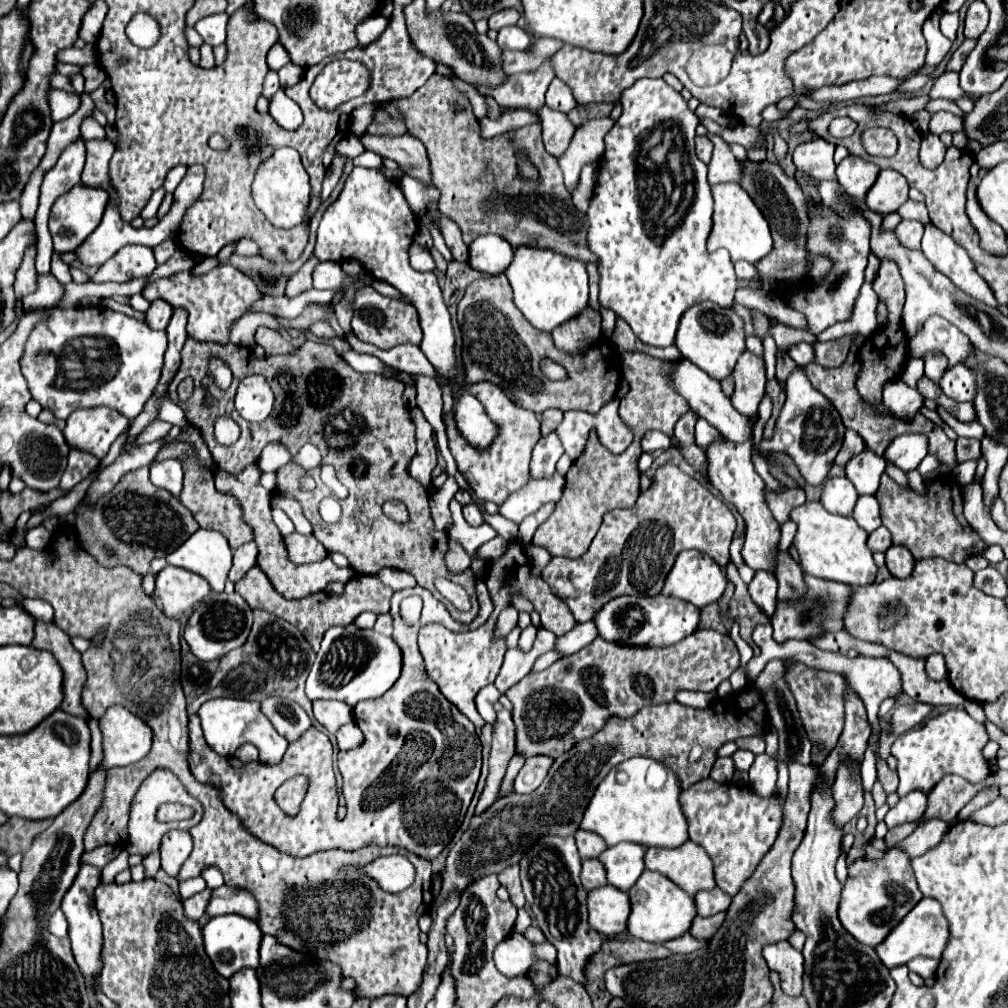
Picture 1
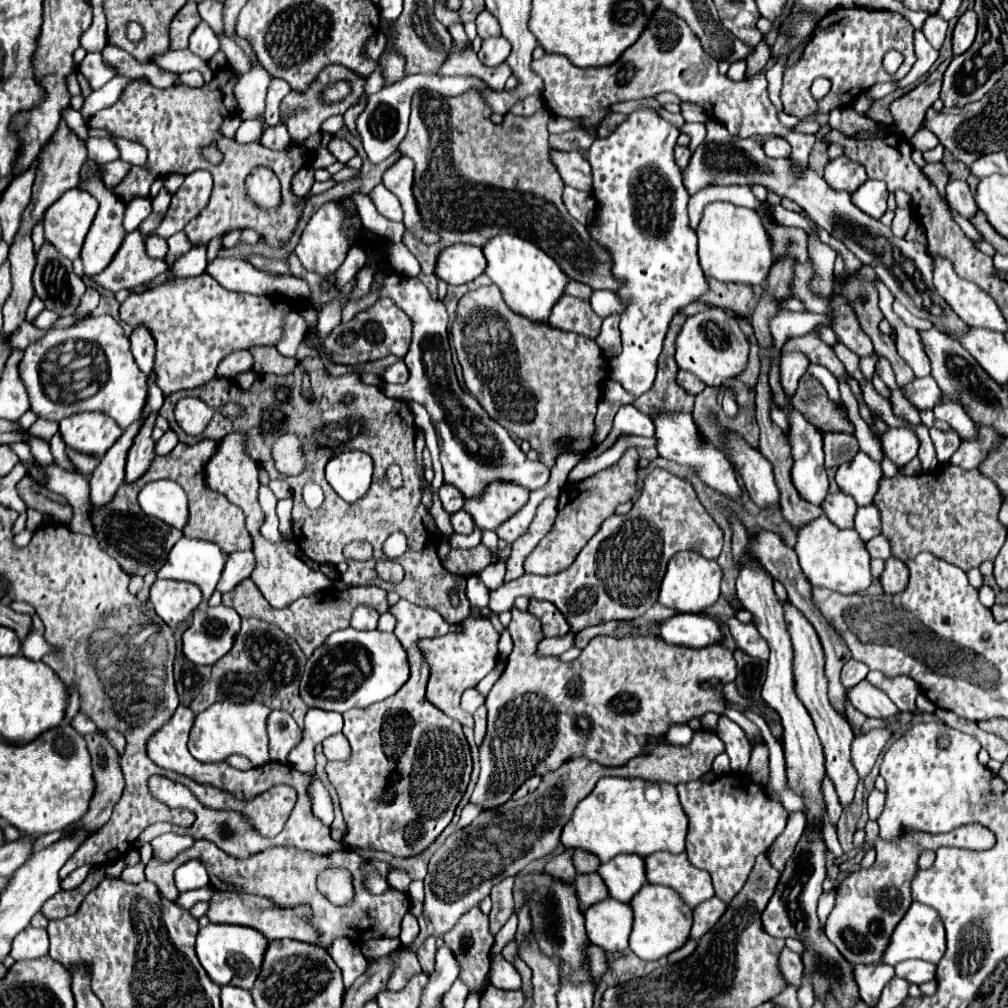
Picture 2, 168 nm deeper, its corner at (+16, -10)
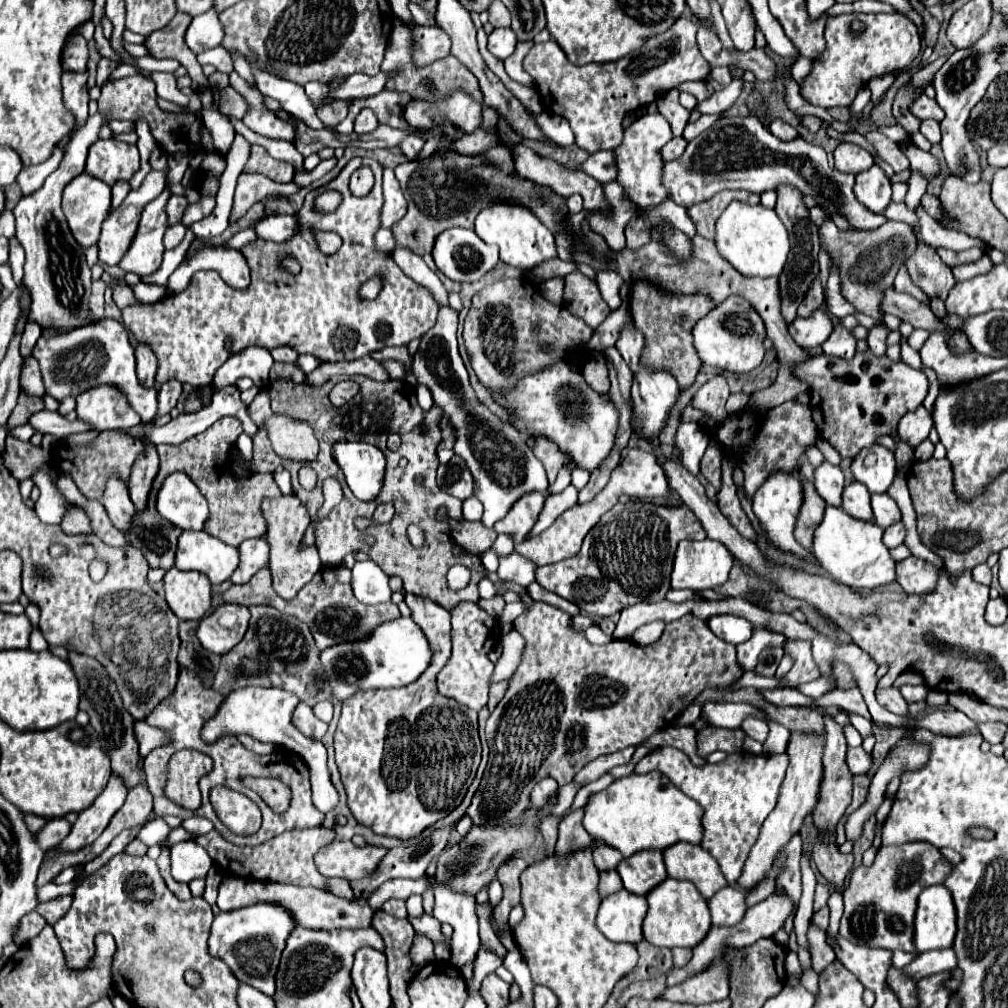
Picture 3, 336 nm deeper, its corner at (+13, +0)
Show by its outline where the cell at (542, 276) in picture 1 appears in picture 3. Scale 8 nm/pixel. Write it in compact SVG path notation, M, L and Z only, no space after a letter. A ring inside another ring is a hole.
M491 204L489 208L483 208L477 218L475 218L475 232L477 236L487 242L487 244L495 244L499 246L501 252L501 260L505 264L523 268L525 274L535 268L537 264L555 258L555 238L551 234L551 230L547 230L547 226L543 226L543 222L539 222L539 218L535 218L535 214L531 214L531 210L527 210L525 206L515 206L515 204Z

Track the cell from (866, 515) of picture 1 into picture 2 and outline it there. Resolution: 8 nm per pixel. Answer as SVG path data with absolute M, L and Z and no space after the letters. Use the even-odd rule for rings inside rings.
M872 504L856 510L854 530L860 534L860 538L864 542L880 534L880 514L878 514L878 510Z

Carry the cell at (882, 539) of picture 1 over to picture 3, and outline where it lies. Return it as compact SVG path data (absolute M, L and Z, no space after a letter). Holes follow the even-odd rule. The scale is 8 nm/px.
M899 522L899 524L895 524L895 526L889 526L889 528L885 530L883 542L885 542L887 548L899 546L899 544L903 544L903 540L905 540L905 526L903 526L903 522Z

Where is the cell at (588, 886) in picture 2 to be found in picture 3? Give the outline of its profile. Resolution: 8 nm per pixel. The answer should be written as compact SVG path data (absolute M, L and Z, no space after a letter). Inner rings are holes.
M607 870L601 872L601 880L599 880L599 894L601 898L607 898L609 894L615 894L623 888L623 882L619 878L619 874L615 870Z

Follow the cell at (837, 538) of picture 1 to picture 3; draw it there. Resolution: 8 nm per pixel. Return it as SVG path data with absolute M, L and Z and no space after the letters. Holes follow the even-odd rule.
M827 506L823 522L815 530L811 552L817 556L819 564L841 584L847 584L853 590L875 590L877 586L895 582L895 560L881 538L883 528L875 522L857 520L851 518L843 508Z

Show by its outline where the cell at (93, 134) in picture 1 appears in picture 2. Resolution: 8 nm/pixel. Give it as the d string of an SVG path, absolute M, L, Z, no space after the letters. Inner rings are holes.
M88 138L84 144L88 146L88 160L92 160L96 164L104 164L104 162L116 160L120 156L116 144L108 138Z

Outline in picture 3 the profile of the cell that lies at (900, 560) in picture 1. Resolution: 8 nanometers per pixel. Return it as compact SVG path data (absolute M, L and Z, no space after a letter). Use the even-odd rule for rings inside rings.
M915 556L907 558L905 562L897 562L897 582L907 594L929 594L935 590L937 578L939 568L931 566L931 562Z

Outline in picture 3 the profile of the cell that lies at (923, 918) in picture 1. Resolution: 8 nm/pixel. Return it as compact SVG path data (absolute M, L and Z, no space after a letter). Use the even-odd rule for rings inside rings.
M929 886L919 896L913 942L919 952L949 948L957 932L955 904L945 886Z

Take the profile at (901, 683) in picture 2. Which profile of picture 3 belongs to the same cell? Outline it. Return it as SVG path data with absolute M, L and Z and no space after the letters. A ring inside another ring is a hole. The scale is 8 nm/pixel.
M919 684L919 686L901 686L899 692L901 692L903 698L911 704L911 702L925 700L925 696L927 696L927 692L929 692L929 686L927 686L927 684Z

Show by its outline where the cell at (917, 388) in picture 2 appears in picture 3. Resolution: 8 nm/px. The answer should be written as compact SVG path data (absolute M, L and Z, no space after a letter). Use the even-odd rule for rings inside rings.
M871 350L867 354L855 354L851 360L835 358L827 354L811 354L805 362L793 366L793 376L801 382L807 382L811 396L811 412L817 424L819 436L829 442L841 458L855 458L865 446L875 446L879 436L891 436L897 430L899 418L907 410L915 410L923 404L927 396L927 376L921 370L915 370L903 362L893 362L887 356L875 356Z

